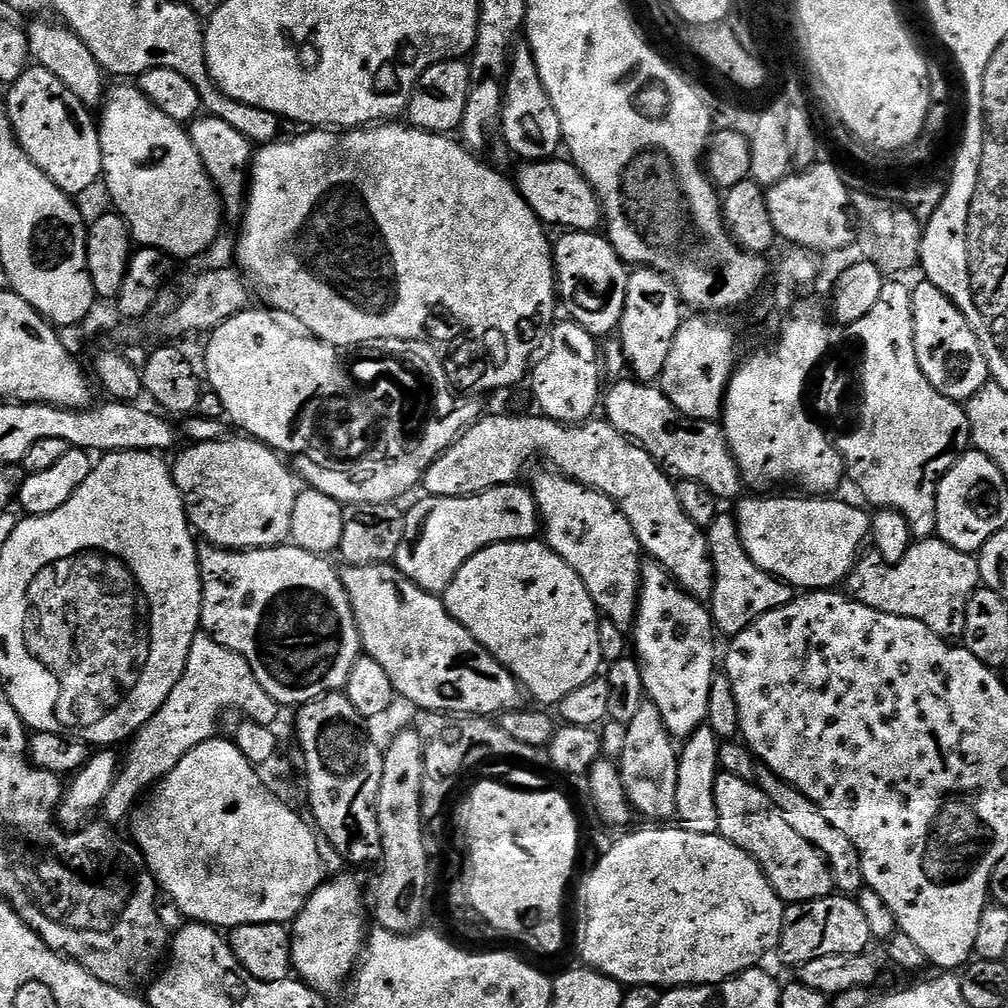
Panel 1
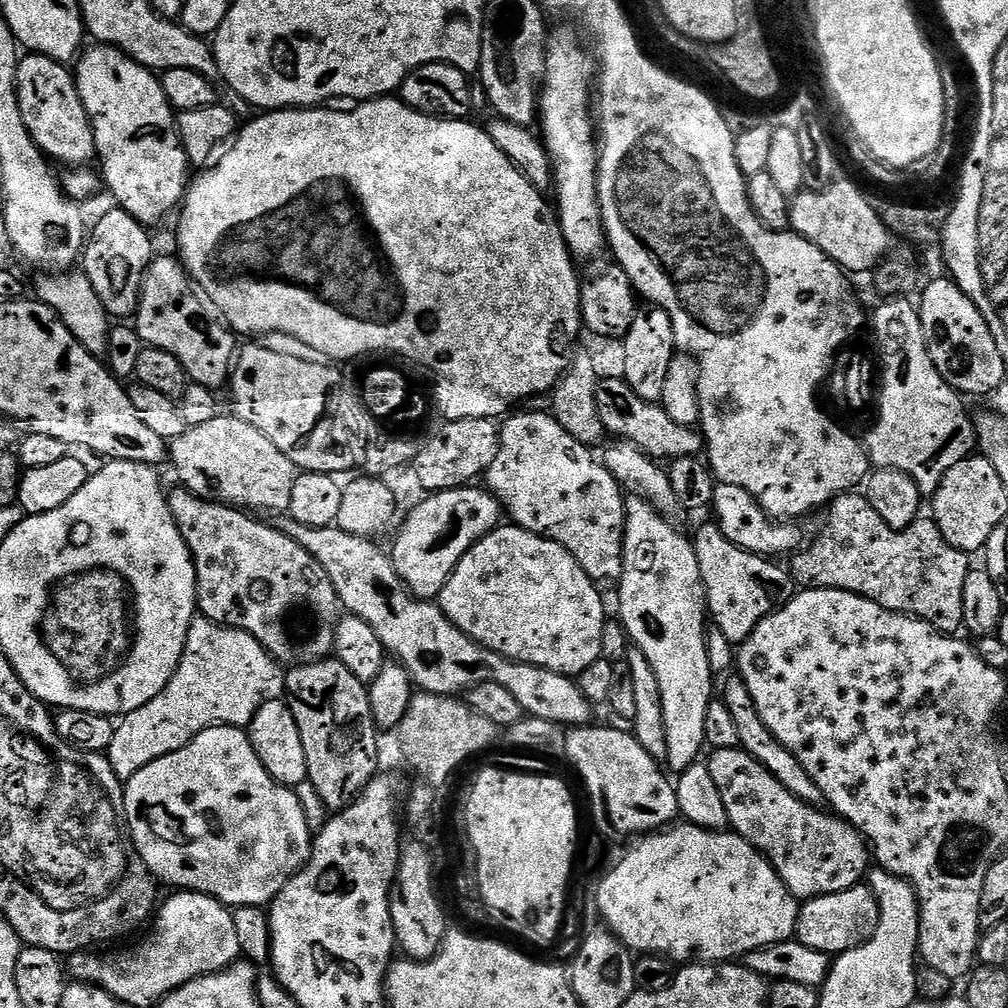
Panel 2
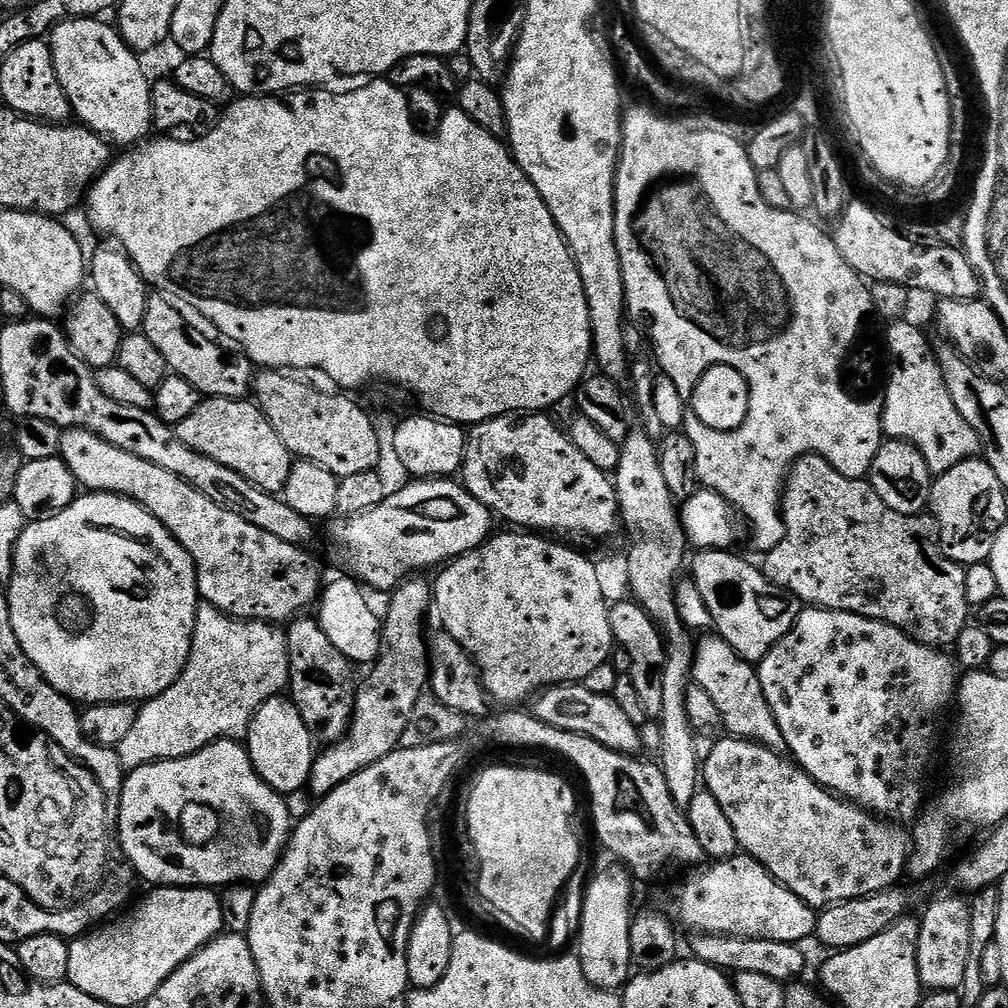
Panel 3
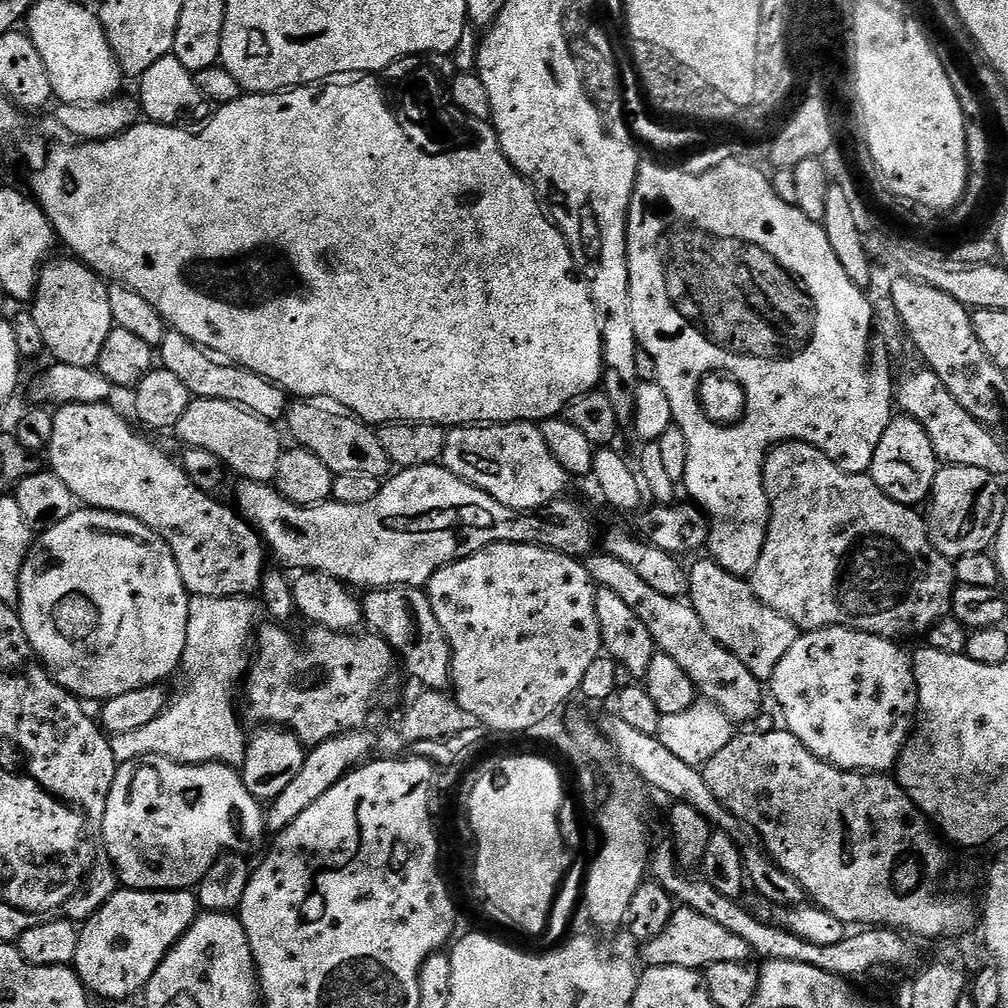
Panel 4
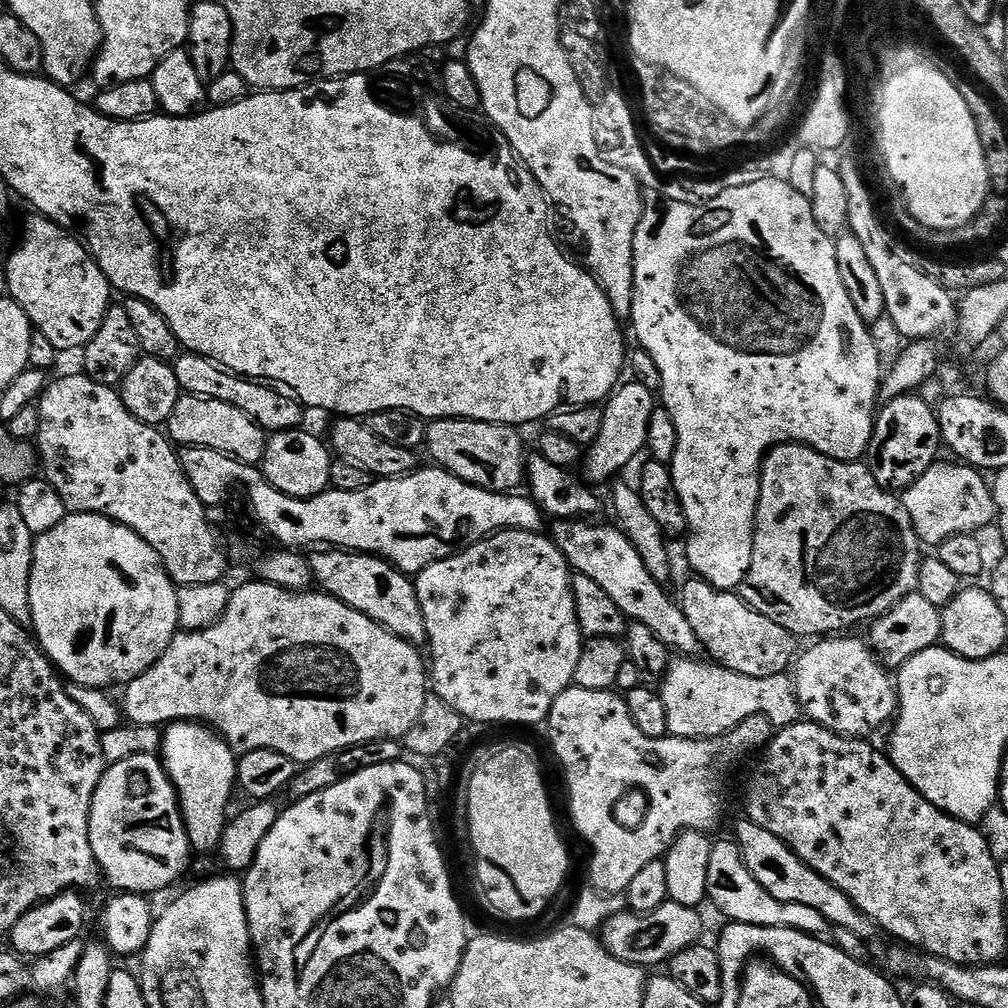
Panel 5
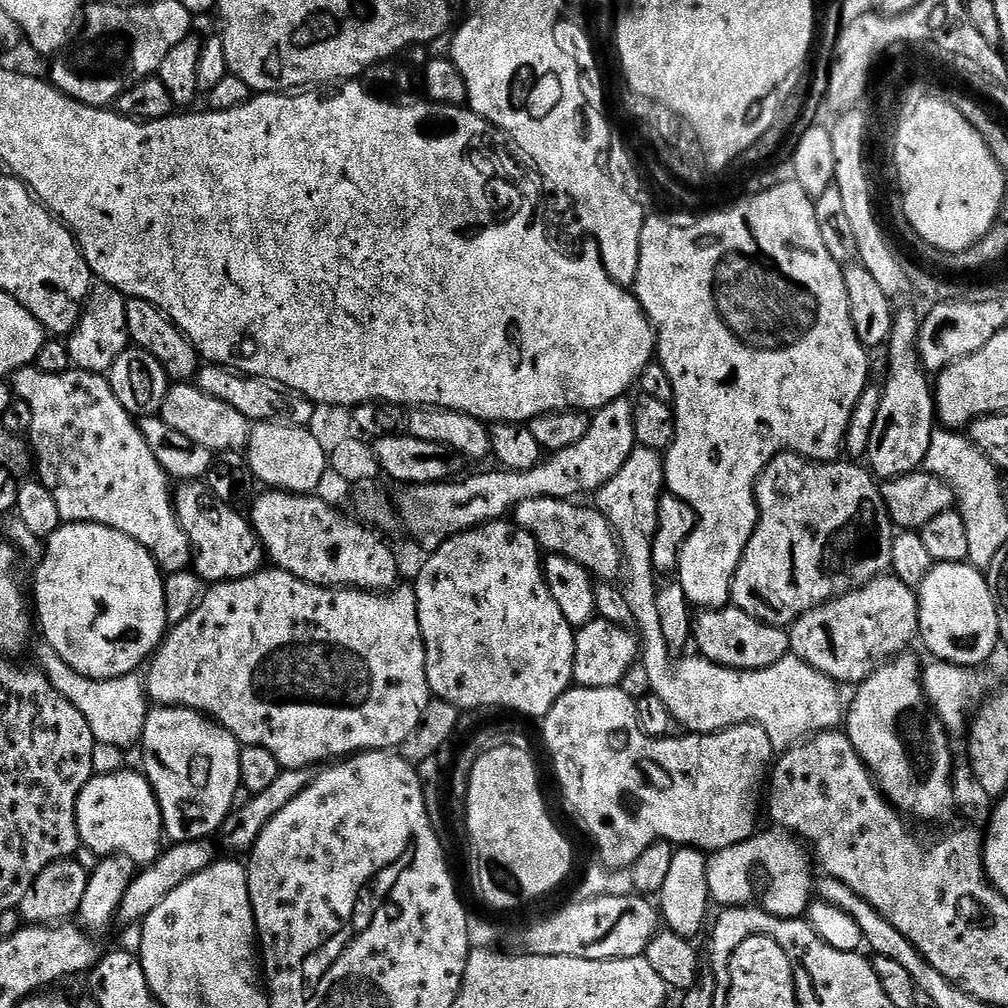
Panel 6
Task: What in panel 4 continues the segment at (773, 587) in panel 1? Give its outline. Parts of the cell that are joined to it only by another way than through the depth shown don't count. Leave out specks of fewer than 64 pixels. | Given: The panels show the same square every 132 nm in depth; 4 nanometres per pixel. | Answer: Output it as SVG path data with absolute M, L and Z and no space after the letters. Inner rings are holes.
M711 558L703 559L691 565L688 573L688 596L698 618L702 618L702 626L706 626L714 639L730 650L730 654L734 654L754 678L761 682L771 681L774 666L778 666L786 650L794 646L798 629L790 618L763 604L745 577L726 571Z

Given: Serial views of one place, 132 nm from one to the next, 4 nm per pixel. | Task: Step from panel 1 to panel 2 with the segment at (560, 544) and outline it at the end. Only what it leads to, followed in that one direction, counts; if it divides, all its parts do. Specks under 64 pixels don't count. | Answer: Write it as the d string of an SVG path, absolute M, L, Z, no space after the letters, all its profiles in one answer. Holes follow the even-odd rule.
M520 412L509 415L500 424L500 445L486 473L487 491L495 496L513 525L524 528L547 540L558 542L597 582L619 581L624 561L625 493L619 482L609 474L599 459L592 457L589 445L575 440L556 420L544 412Z

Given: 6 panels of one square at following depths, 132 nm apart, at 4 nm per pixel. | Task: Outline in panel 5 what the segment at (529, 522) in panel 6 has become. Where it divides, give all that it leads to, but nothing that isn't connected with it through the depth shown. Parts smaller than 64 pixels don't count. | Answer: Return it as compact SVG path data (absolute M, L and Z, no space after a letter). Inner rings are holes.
M584 518L570 520L557 519L550 531L550 539L558 546L560 553L566 558L568 567L573 573L581 572L586 578L591 578L622 610L622 614L629 621L650 626L654 634L658 634L660 641L673 653L684 658L696 658L702 649L698 642L698 634L686 622L686 614L680 609L675 599L668 597L668 588L659 584L646 570L646 562L642 562L642 554L634 550L634 542L626 538L626 534L619 527L607 528L600 522L589 522Z

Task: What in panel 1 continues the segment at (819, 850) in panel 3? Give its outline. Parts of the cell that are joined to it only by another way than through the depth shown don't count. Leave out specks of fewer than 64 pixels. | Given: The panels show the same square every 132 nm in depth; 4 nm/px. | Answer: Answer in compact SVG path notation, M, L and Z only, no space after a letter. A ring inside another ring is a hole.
M721 771L717 775L714 782L714 802L719 831L735 844L741 844L760 863L760 868L768 875L772 889L780 895L785 905L821 900L823 896L833 895L832 869L829 867L827 857L794 828L792 821L779 808L775 799L769 793L768 797L754 783L751 779L730 772Z

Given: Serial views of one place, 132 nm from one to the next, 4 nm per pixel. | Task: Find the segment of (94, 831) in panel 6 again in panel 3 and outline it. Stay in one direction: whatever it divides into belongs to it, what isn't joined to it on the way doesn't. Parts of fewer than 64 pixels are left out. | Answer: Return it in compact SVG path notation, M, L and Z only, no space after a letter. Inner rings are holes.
M216 740L198 750L193 756L183 756L177 760L159 760L141 768L133 768L124 777L124 788L120 791L120 845L123 846L132 868L142 881L149 880L149 885L165 888L204 888L223 889L229 885L259 886L272 877L272 872L280 864L280 858L288 846L294 820L288 817L288 808L284 805L285 797L275 792L270 785L257 774L248 756L248 749L243 743L234 740Z

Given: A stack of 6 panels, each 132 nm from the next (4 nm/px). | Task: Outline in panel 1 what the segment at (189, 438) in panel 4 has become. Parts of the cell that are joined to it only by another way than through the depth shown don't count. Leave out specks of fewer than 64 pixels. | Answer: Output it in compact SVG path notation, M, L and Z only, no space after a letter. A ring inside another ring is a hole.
M239 434L240 436L229 435L227 438L219 440L201 440L199 442L189 443L188 449L177 458L176 464L171 465L172 477L178 486L180 496L184 499L184 509L188 511L189 521L197 533L200 532L206 536L213 545L231 548L233 550L243 550L245 548L273 548L277 544L283 544L292 535L292 523L294 522L294 502L298 502L298 494L302 490L298 483L298 477L291 467L284 465L284 460L279 451L268 447L264 441L253 438L247 434Z

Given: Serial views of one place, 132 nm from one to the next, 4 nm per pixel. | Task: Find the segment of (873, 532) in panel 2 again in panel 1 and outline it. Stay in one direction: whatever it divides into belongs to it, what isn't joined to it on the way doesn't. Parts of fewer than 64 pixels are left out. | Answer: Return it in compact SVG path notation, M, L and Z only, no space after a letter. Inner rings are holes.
M939 538L917 539L897 564L886 562L878 551L868 551L857 559L846 579L847 595L871 608L914 618L939 636L963 637L966 606L982 584L980 562L973 553L954 550Z

